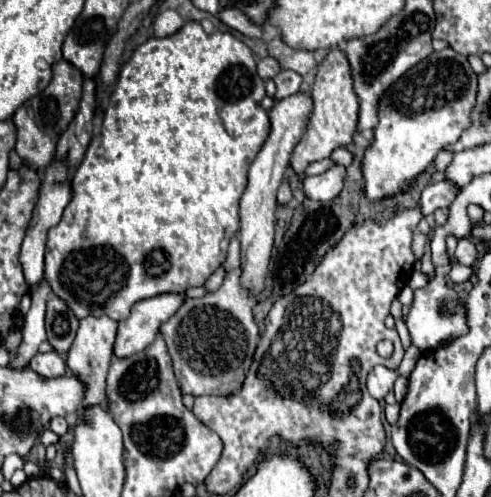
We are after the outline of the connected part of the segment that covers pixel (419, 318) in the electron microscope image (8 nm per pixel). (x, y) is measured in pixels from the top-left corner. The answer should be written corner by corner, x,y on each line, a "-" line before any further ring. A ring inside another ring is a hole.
435,276
429,280
427,286
413,290
413,302
409,308
409,314
405,316
405,326
411,334
413,346
417,346
421,352
429,352
435,348
445,346
445,342
451,342
453,338
465,334
467,322
465,322
465,306
461,304
457,292
445,284
443,276

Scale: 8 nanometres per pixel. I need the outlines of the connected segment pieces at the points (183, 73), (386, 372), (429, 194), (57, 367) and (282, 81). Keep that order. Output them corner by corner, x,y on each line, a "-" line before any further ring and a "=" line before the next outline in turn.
187,22
177,34
167,36
167,38
149,38
147,42
143,42
141,46
135,48
135,52
131,54
129,62
121,68
119,78
117,78
117,84
115,84
115,88
113,88
113,92
111,92
111,96
109,96
109,104
107,104
107,108
105,108
105,126
101,126
101,132
97,134
97,138
91,140
89,148
87,148
87,152
85,152
83,162
79,164
79,168
75,170
75,174
73,174
73,178
71,178
71,202
67,204
61,222
59,222
53,230
49,230
49,240
47,240
47,250
45,250
45,282
51,286
53,294
55,294
57,298
61,298
61,300
73,310
73,314
75,314
79,320
85,318
85,316
103,316
103,314
109,316
109,318
113,318
113,320
117,320
117,322
119,322
119,320
125,320
125,318
129,316
131,306
133,306
135,302
145,300
145,298
153,298
153,296
159,296
159,294
167,294
167,292
171,292
171,294
183,294
183,292
185,292
187,288
191,288
191,286
203,286
203,282
225,262
229,240
231,240
231,236
235,236
235,234
239,232
239,200
241,200
241,194
243,194
243,190
245,190
245,186
247,186
247,172
249,172
249,166
251,166
253,158
257,156
257,152
261,150
263,142
267,140
269,128
271,128
269,116
267,116
267,112
261,108
261,100
263,100
263,98
265,98
265,82
263,82
263,80
259,78
259,74
257,74
255,56
253,56
251,48
249,48
247,44
243,44
239,38
235,38
231,32
213,32
213,34
205,34
205,30
201,28
199,22
=
375,366
371,372
369,372
369,378
367,378
367,390
373,398
377,400
383,400
387,396
387,392
393,390
393,382
397,378
397,372
385,368
385,366
=
449,182
429,184
421,192
421,200
419,200
423,216
433,214
437,208
449,208
449,204
455,200
455,194
459,194
459,190
455,186
449,186
=
53,350
47,354
35,354
29,362
29,368
35,370
39,376
45,376
45,378
59,378
67,372
65,360
=
281,70
277,74
277,78
273,78
275,84
277,84
277,94
275,98
277,100
283,100
295,92
299,92
299,86
301,86
301,74
293,72
293,70

